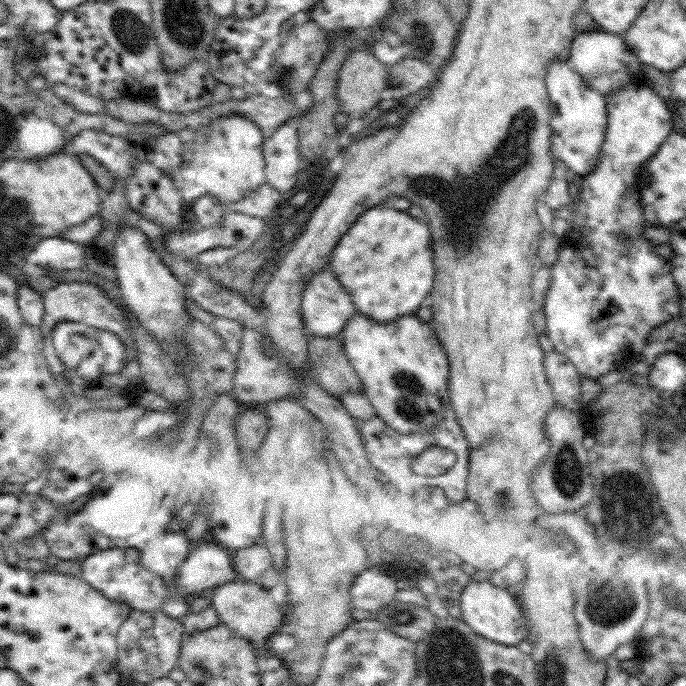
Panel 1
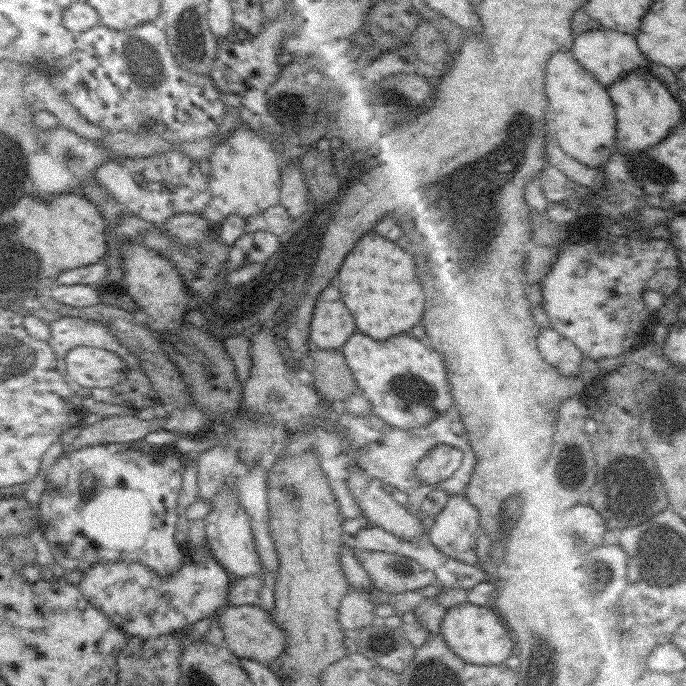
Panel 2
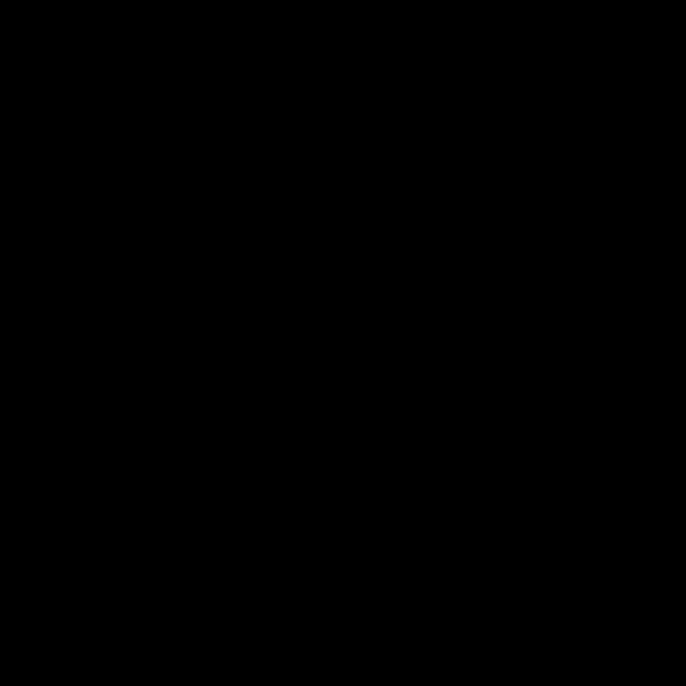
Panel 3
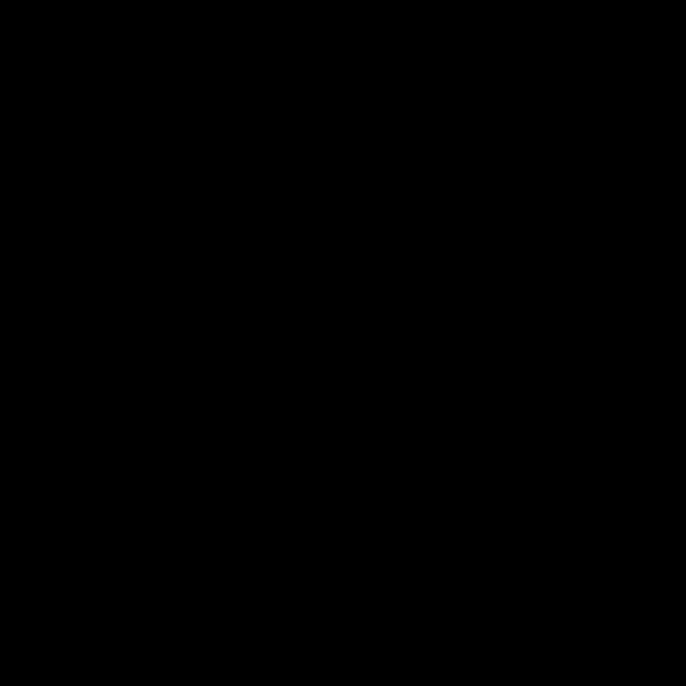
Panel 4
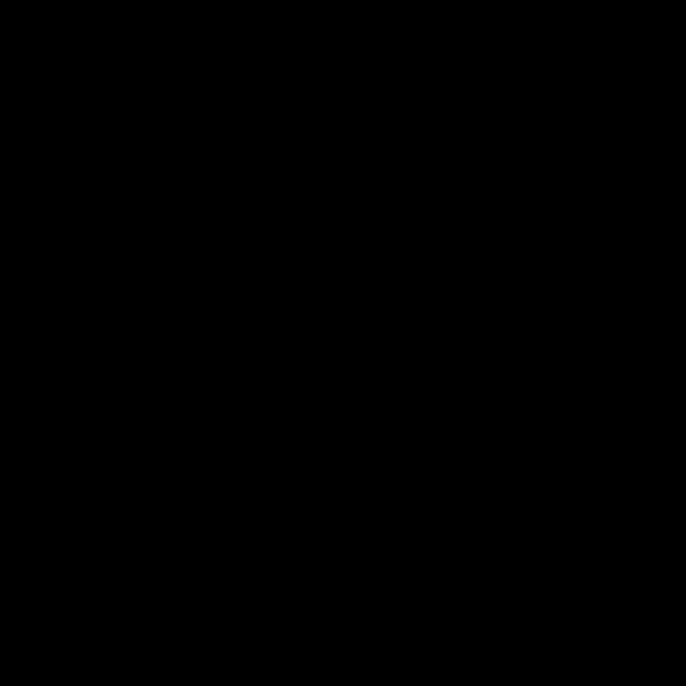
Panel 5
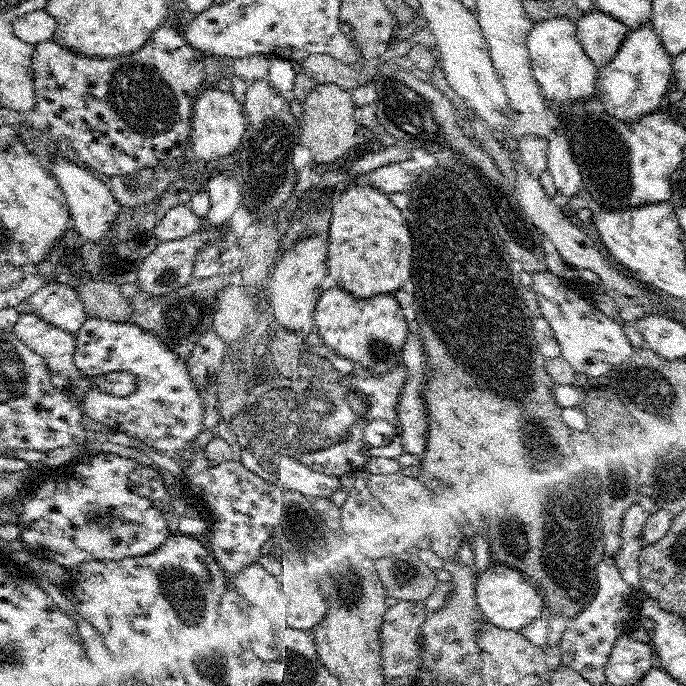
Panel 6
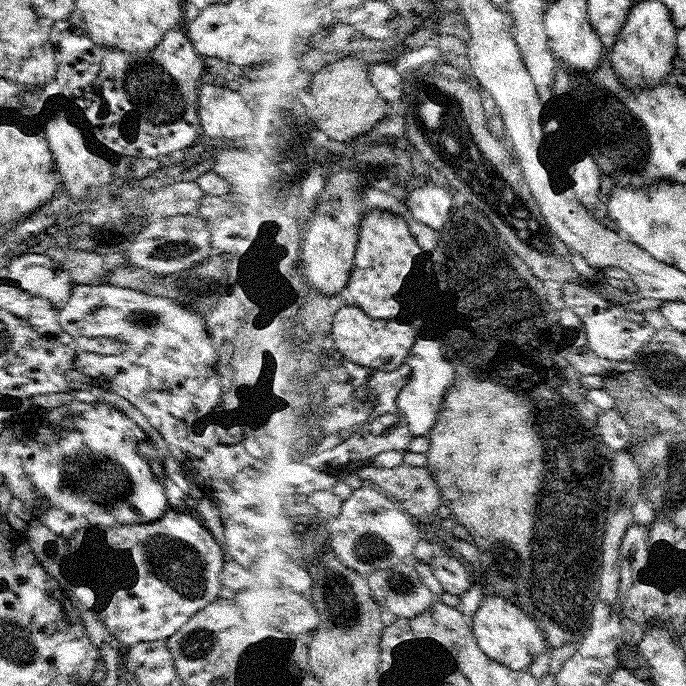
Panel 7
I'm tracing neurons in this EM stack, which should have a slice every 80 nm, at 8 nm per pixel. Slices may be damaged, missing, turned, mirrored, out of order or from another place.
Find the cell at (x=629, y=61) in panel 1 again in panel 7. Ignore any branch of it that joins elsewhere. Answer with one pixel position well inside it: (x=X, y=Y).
(x=607, y=9)

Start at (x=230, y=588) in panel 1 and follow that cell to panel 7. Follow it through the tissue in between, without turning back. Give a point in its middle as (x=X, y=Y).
(x=289, y=609)

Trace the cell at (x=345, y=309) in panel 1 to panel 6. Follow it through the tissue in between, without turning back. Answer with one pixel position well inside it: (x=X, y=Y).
(x=296, y=281)

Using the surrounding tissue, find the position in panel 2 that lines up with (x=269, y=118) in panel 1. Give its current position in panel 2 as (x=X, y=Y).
(x=281, y=144)

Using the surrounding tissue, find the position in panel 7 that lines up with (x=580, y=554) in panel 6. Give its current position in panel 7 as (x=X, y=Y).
(x=575, y=585)

